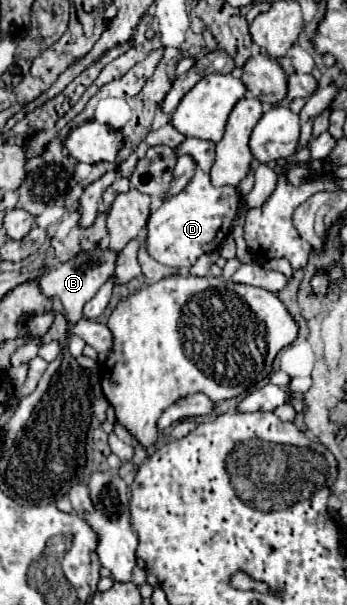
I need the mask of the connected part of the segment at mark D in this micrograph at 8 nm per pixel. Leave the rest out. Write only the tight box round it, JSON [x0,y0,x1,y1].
[148,139,240,267]

